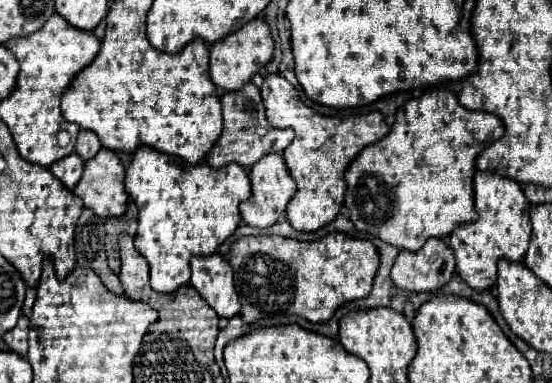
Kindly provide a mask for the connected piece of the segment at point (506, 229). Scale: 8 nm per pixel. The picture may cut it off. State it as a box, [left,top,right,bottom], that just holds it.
[448,172,530,290]

